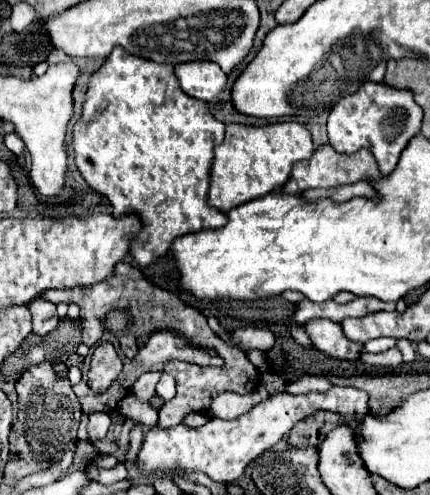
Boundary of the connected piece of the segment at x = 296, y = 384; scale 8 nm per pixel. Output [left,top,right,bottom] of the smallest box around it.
[285,374,332,395]

